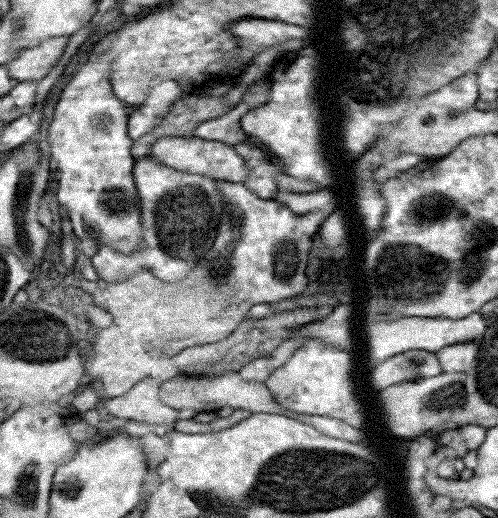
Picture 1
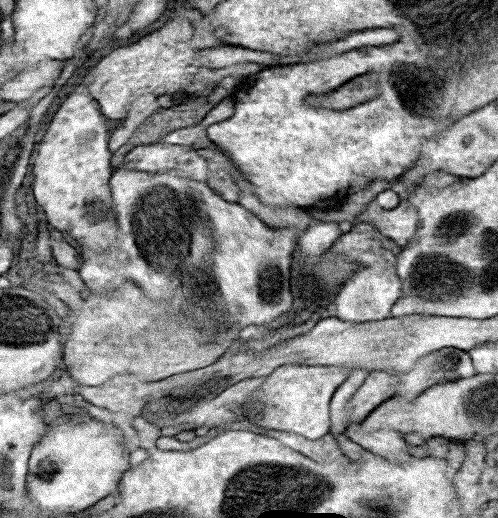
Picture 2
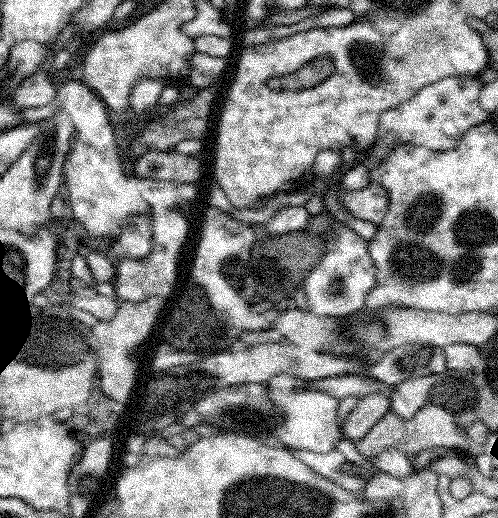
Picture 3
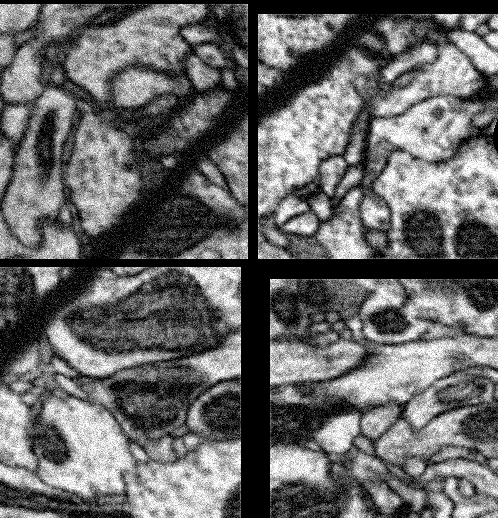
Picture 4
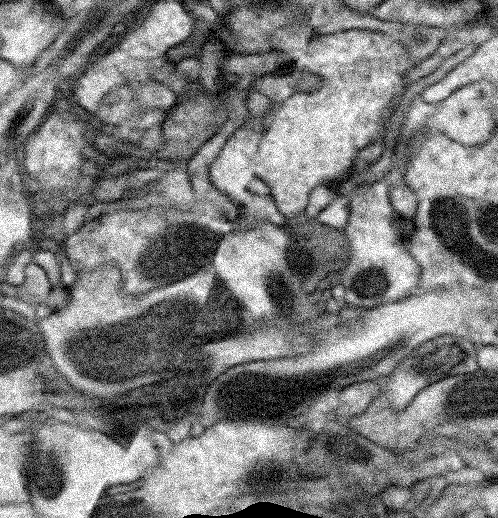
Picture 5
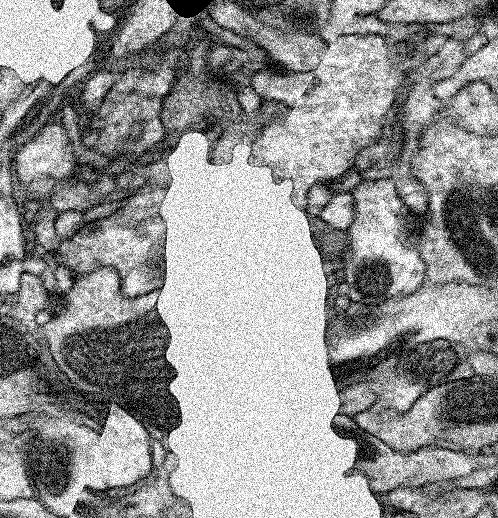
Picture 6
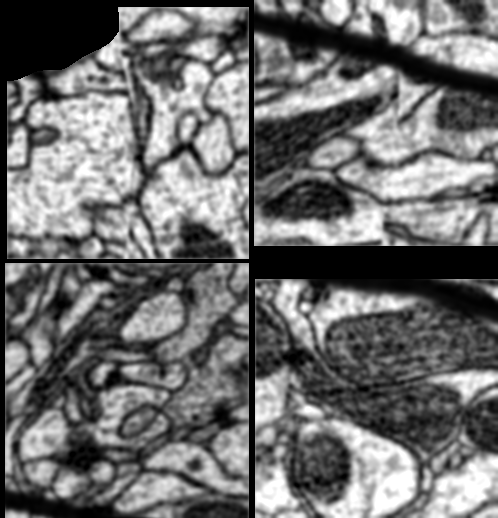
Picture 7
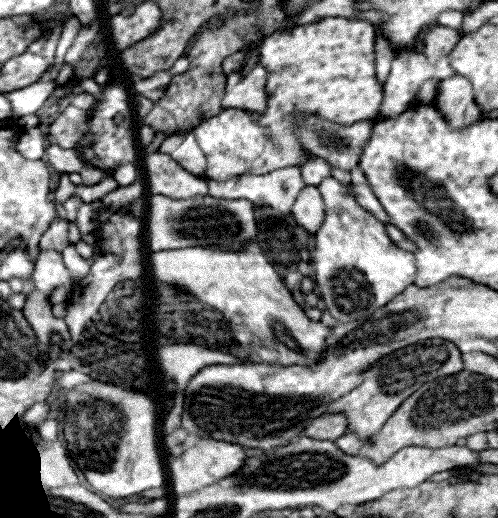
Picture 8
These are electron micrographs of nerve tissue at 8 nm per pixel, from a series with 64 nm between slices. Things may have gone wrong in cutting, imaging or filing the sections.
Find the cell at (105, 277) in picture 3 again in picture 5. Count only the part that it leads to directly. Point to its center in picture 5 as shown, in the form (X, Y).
(46, 260)

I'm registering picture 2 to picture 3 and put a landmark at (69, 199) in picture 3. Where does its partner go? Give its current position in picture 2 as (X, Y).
(32, 187)

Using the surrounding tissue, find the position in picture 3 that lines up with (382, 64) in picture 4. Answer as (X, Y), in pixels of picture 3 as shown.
(390, 51)

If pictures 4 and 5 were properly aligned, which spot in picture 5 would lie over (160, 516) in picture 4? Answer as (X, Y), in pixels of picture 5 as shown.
(175, 493)

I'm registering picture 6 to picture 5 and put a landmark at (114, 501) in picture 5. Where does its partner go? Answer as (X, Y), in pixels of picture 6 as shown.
(113, 503)

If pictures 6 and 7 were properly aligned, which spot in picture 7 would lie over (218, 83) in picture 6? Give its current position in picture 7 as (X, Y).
(234, 376)

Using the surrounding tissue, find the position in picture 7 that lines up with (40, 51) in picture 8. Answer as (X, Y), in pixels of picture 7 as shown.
(21, 334)

